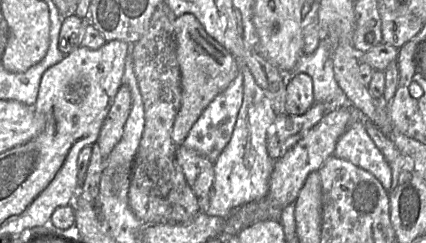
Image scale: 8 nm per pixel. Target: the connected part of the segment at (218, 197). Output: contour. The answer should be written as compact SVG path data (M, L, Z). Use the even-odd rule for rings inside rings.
M248 69L243 75L243 102L239 110L232 137L214 161L214 183L206 214L227 217L229 213L248 202L266 196L275 161L267 151L267 132L277 114L266 91L259 86Z

